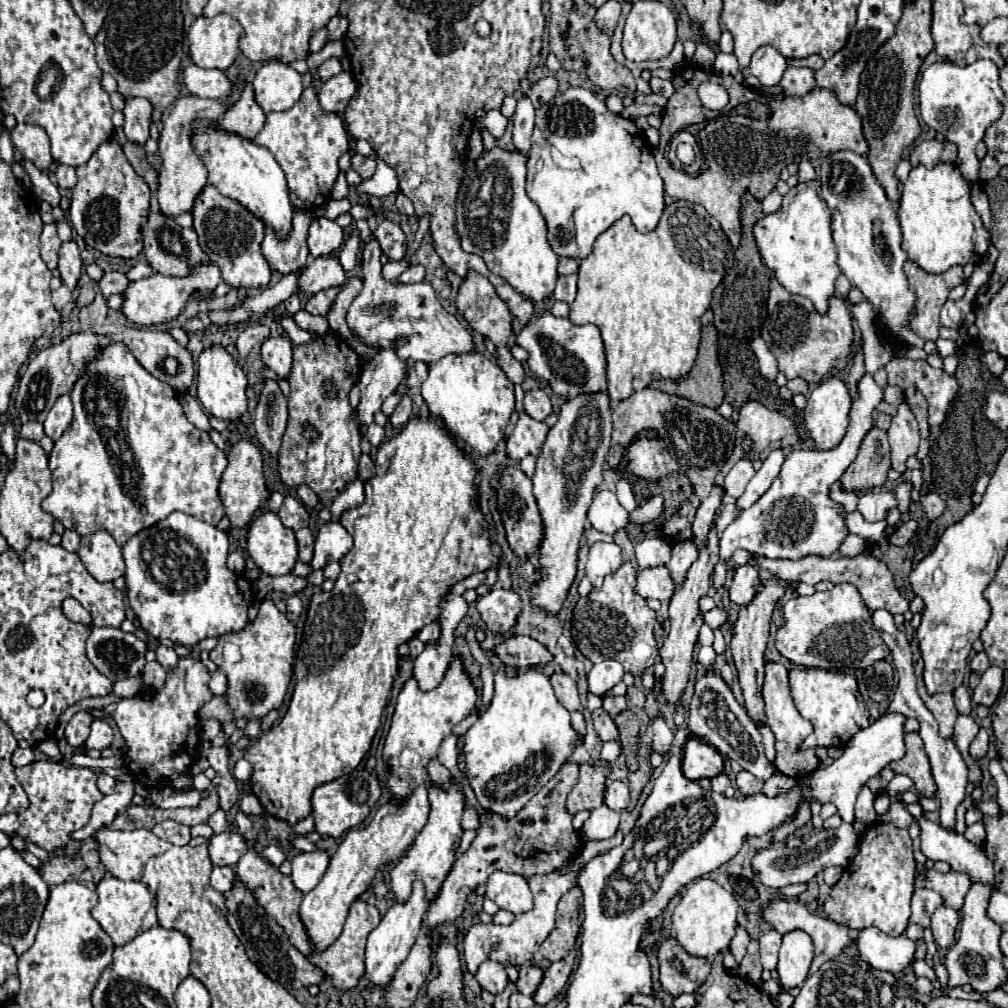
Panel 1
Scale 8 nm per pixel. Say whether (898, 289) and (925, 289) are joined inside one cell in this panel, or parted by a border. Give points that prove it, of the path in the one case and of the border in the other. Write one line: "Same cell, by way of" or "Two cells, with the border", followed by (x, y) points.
Two cells, with the border (909, 259), (904, 264), (903, 269), (910, 288), (918, 296), (917, 312), (910, 326), (925, 341)

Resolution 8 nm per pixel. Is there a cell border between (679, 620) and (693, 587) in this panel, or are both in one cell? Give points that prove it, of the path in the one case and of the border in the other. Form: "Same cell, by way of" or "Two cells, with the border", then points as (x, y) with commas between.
Same cell, by way of (678, 615), (693, 596)

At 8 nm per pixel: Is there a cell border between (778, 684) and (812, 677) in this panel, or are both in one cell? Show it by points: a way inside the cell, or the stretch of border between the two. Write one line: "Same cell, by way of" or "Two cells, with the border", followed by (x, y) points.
Two cells, with the border (789, 669), (793, 703), (799, 709), (800, 714), (814, 726), (814, 731), (804, 740), (802, 748), (815, 749)

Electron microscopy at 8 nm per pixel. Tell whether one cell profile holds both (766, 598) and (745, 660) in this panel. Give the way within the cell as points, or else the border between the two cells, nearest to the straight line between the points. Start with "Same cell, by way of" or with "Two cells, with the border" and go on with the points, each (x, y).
Same cell, by way of (752, 615), (746, 645)

